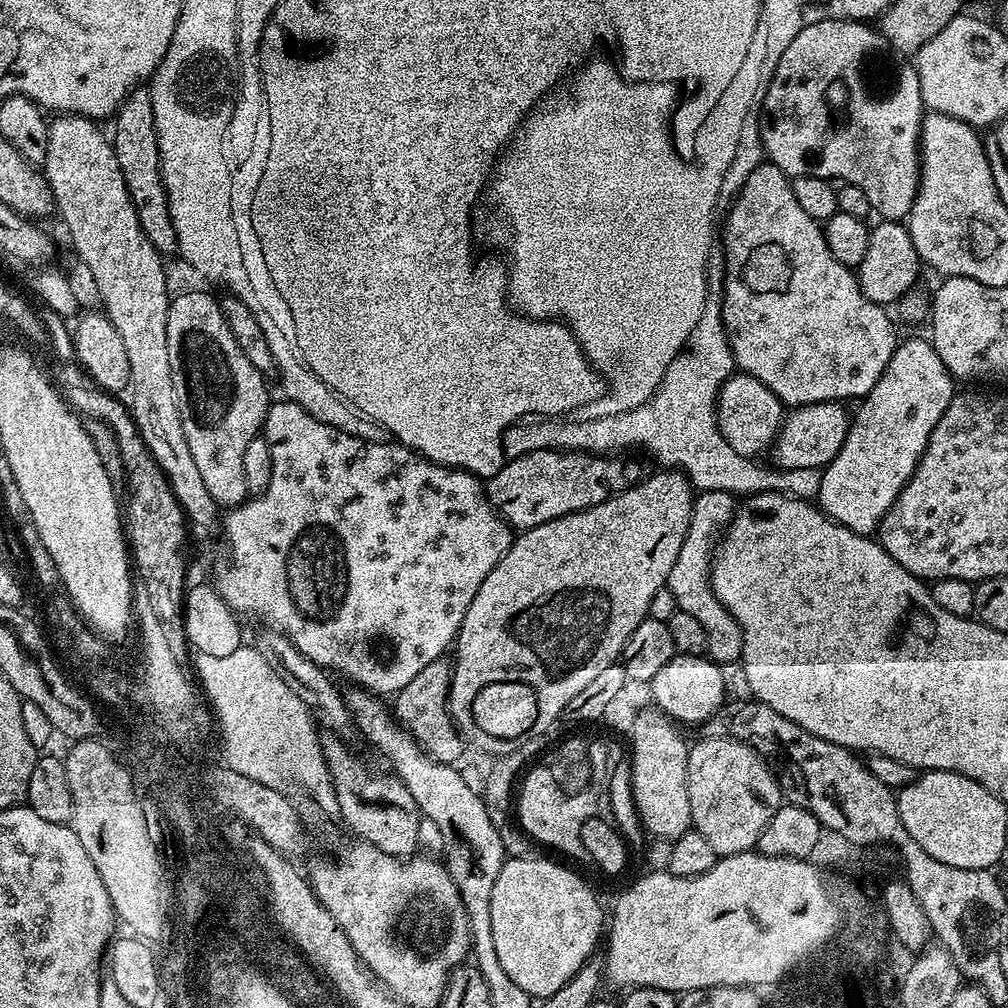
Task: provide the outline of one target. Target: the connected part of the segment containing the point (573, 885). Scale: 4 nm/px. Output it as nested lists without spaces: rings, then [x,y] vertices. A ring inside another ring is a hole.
[[[540,856],[505,859],[490,898],[490,922],[502,970],[533,998],[562,990],[582,965],[593,959],[592,951],[599,944],[601,947],[606,932],[606,912],[600,909],[591,886],[566,865]]]

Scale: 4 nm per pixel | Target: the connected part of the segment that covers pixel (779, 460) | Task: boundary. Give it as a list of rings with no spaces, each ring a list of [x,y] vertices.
[[[825,402],[822,404],[801,404],[793,407],[784,417],[784,423],[780,425],[780,432],[776,435],[776,442],[770,449],[770,456],[776,459],[777,469],[792,468],[816,468],[823,469],[842,450],[842,442],[848,433],[850,423],[849,413],[844,413],[845,405],[840,402]]]

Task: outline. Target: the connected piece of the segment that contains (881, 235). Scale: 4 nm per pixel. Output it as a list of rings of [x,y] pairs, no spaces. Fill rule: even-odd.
[[[886,219],[877,223],[871,225],[866,256],[860,263],[858,279],[862,294],[866,294],[870,302],[892,306],[901,296],[917,287],[916,279],[920,276],[922,261],[914,250],[914,242],[903,223]]]

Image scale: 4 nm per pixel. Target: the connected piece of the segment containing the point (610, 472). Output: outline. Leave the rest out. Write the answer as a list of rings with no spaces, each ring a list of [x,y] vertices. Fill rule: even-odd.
[[[539,448],[508,460],[498,474],[487,477],[488,501],[494,511],[513,529],[542,526],[554,518],[581,512],[598,502],[608,500],[617,492],[635,488],[646,475],[636,460],[612,460],[608,454],[586,451],[561,451]]]

